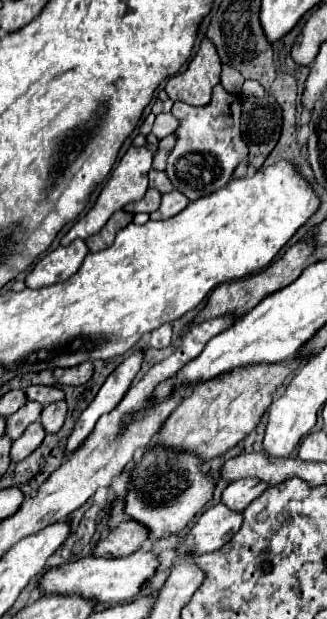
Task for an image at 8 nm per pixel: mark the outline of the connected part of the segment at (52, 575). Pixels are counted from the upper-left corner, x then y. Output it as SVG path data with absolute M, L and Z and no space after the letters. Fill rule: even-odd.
M138 549L136 553L120 559L98 559L84 557L64 567L52 567L40 581L40 591L46 595L80 595L94 601L132 601L138 597L140 589L156 573L160 561L148 549Z

